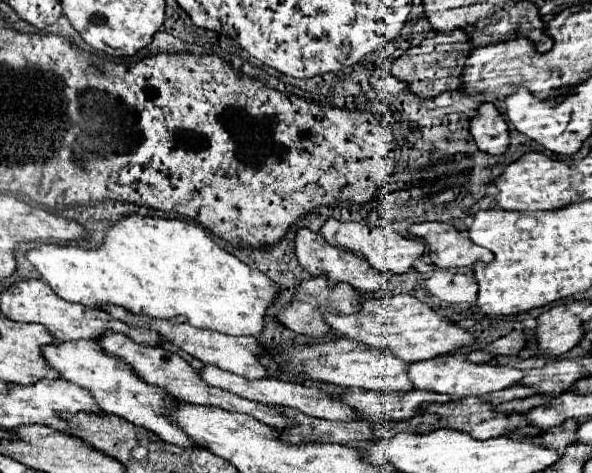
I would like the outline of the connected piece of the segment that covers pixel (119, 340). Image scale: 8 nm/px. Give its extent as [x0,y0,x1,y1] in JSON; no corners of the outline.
[97,333,293,429]

